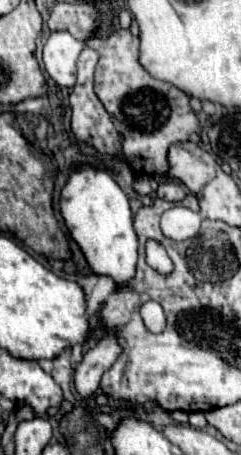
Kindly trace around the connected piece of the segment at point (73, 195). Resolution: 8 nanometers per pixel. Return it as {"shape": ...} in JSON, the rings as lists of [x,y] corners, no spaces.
{"shape":[[[81,166],[71,172],[69,182],[61,190],[61,214],[73,240],[83,250],[93,274],[109,276],[117,288],[123,288],[137,268],[137,234],[133,230],[133,214],[125,192],[105,170]]]}

